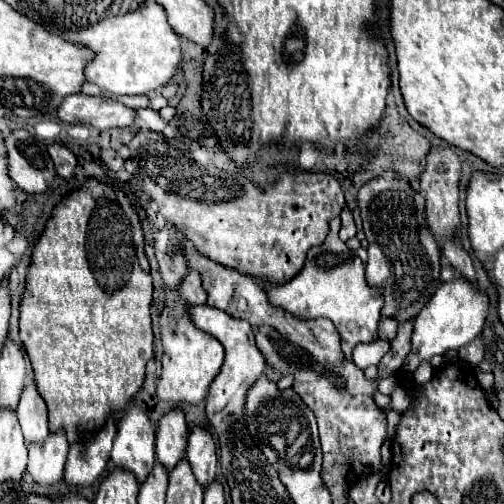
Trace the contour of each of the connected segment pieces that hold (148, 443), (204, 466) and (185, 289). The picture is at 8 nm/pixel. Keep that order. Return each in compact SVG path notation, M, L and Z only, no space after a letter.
M131 408L119 420L111 464L137 476L139 484L151 474L155 464L155 428L143 410Z
M193 426L185 456L191 464L191 470L197 482L203 488L207 488L215 480L215 468L217 468L217 452L215 452L215 442L211 432L205 428Z
M187 272L183 284L179 284L177 288L177 294L187 300L187 304L195 306L195 304L205 304L207 302L207 292L203 290L201 286L201 280L199 280L199 274L197 272Z

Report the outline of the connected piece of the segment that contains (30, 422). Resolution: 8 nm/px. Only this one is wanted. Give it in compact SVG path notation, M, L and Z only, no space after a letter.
M25 386L17 408L17 418L27 444L43 444L43 440L47 440L47 406L35 386Z

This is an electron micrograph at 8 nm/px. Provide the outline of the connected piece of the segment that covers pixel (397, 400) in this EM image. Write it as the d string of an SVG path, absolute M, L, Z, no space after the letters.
M395 388L395 392L391 394L391 408L397 412L407 412L413 406L413 398L405 388Z

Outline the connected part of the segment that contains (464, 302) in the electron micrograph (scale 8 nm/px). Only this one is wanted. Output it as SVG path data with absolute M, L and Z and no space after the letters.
M455 278L453 282L441 284L433 294L433 298L415 318L411 352L403 362L403 370L415 372L421 362L431 362L431 358L445 356L447 352L459 352L463 346L471 344L479 336L485 316L487 316L487 296L481 294L475 286L471 286L463 278Z

